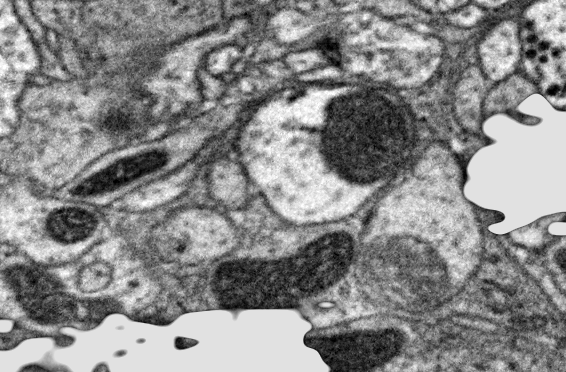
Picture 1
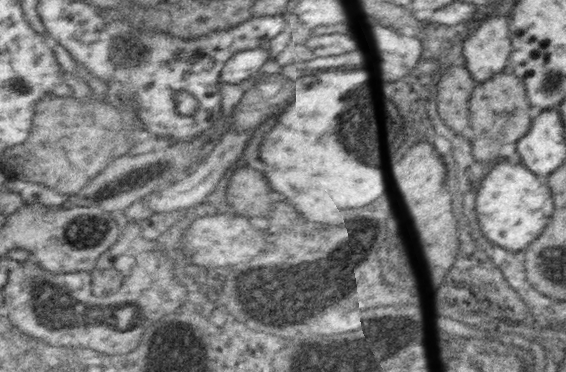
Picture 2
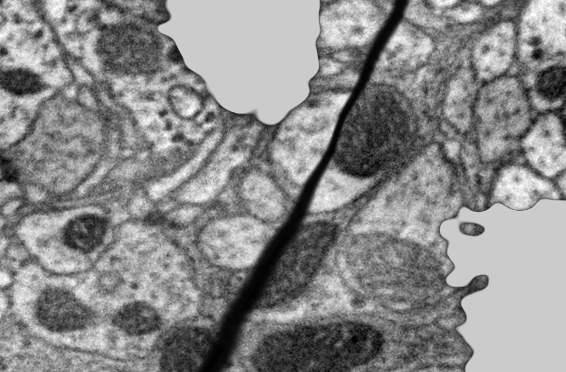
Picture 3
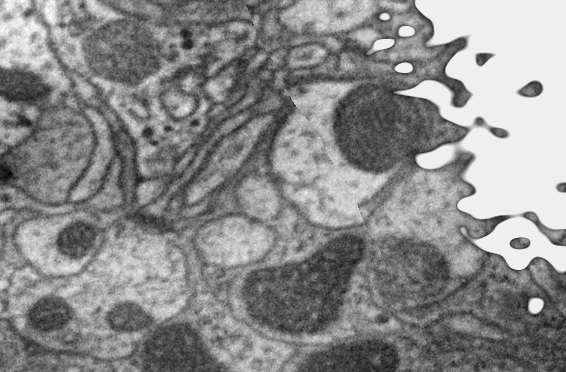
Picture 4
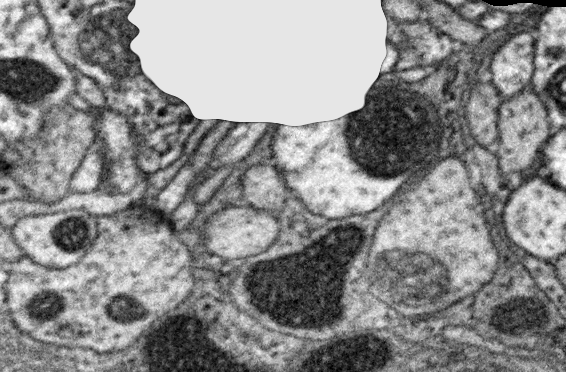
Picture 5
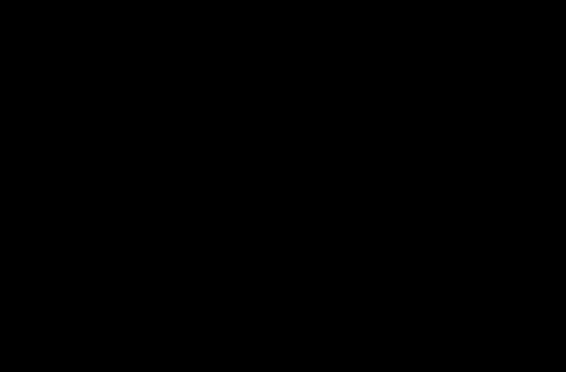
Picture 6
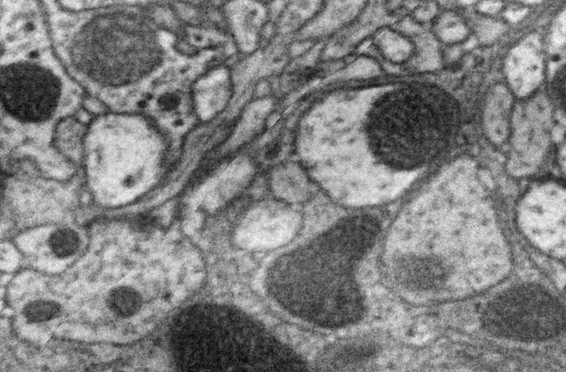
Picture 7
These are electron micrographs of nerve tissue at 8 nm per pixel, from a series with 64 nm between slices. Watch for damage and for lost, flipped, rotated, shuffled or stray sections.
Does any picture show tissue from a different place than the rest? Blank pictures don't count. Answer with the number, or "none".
none

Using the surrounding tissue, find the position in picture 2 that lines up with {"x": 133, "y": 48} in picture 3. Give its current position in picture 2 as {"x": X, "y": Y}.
{"x": 133, "y": 49}

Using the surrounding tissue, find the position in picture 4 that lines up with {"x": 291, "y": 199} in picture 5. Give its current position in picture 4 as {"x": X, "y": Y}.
{"x": 295, "y": 207}

